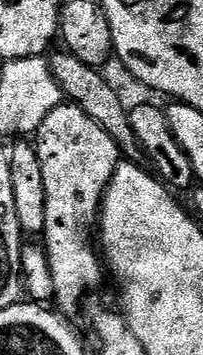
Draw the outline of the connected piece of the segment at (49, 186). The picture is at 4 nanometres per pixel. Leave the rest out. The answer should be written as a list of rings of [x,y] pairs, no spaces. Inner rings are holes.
[[[71,102],[59,104],[46,114],[42,126],[34,133],[34,147],[42,168],[42,186],[46,186],[46,226],[42,233],[42,247],[48,254],[54,282],[52,300],[61,313],[68,314],[66,312],[78,307],[80,299],[91,288],[98,287],[100,279],[106,276],[93,244],[94,229],[98,224],[100,206],[104,203],[104,192],[122,157],[114,138],[110,138],[90,114]]]

